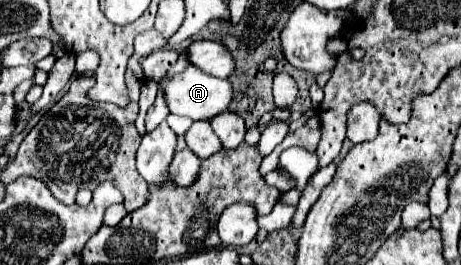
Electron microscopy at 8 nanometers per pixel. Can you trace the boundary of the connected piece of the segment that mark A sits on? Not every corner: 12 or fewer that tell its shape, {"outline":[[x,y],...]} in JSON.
{"outline":[[194,65],[166,81],[170,113],[194,121],[224,113],[228,79]]}

